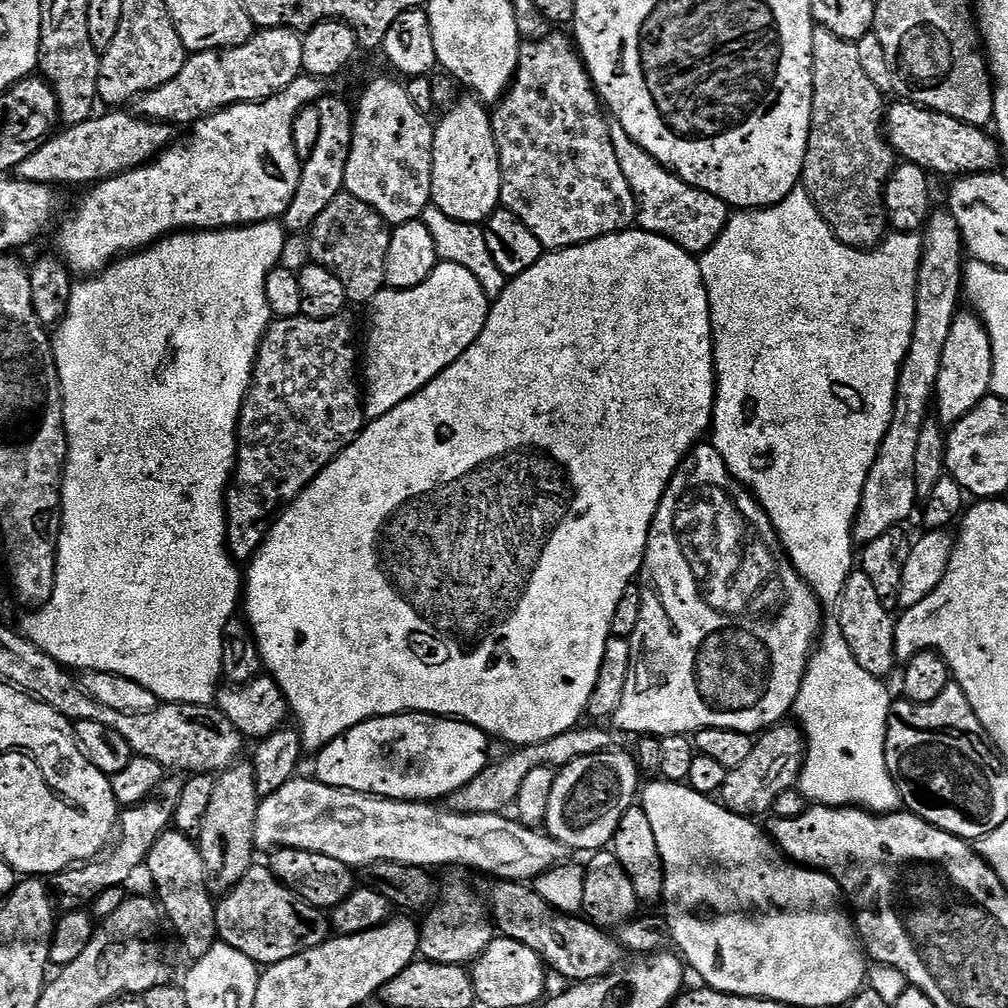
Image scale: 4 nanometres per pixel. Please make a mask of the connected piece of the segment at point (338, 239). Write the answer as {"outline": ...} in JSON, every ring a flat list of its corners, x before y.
{"outline":[[341,194,318,214,307,233,308,254,313,264,321,264,338,282,342,282,345,297,356,304,375,301,385,287,386,254,390,250,392,233,387,220,384,220,358,198]]}

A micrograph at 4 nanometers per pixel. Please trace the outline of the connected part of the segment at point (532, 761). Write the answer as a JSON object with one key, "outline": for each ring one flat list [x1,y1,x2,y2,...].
{"outline":[[577,726,571,732,563,732,549,740,543,740,537,744,525,744,512,750,501,764,489,763,487,768,474,777,466,786,462,786,457,792,451,792,446,797,447,811,458,816,481,816,482,814,504,814,515,805,518,798,518,790,522,790,522,782,533,770,539,768,564,768,572,760,594,754,595,752,607,752,609,748,617,747,617,733,607,732,604,728,584,728]]}

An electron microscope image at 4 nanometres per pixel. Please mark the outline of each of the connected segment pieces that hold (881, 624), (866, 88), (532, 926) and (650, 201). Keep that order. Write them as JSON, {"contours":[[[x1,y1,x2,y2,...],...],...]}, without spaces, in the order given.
{"contours":[[[862,570,853,571,844,583,844,593,838,598,840,604,840,623,838,629,844,635,846,645,850,648,858,665,877,678,887,678,892,667,898,664,896,655,896,620,888,613,885,601,874,590,874,584]],[[816,26,812,30,812,117,810,118,810,134,808,135,808,145,806,146,806,158,804,159,804,174,802,177,802,187,805,192,807,192,809,198,812,199,812,205,820,211,820,217,825,220,829,226,832,227,832,233,835,234,837,238,844,243,847,248,858,248,861,250,872,250,877,246,884,243,886,237,890,232,890,225,888,223,888,211,884,205,884,186,888,183,888,179,892,177,892,171,896,169,898,163,898,157,895,152,892,150,891,144,888,143,886,139,886,100,885,93,878,90,878,86,874,86,874,82,870,82,870,78,866,78,866,70,862,70,862,58,858,58,858,50,856,49,855,43,851,40,843,40,838,38,838,34,834,34,830,30]],[[500,882,495,885,497,888,492,892,492,908,496,911,496,920,505,937,509,940,517,940,530,950,539,954,545,965,550,966,560,976,569,976,572,982,593,982,601,978,611,977,616,963,620,960,622,949,615,939,607,936,607,931,601,930,597,925,584,918,573,918,571,915,557,912,551,904,547,904,538,893,535,887,524,882]],[[612,124,612,141,618,166,622,166,622,174,626,174,626,182,630,182,630,190,634,194,636,224,645,232,674,242,683,252,703,254,713,248,728,225,729,204,714,194,692,188,682,177,668,171,649,152,642,150,638,142,631,140,622,125]]]}

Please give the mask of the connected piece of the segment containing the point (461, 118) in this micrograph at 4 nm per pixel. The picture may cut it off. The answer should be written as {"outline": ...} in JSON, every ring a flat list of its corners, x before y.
{"outline":[[457,99,445,111,449,112,441,118,440,125,438,123,435,125,432,133,432,204,450,218,467,224,483,225,488,216,495,212,501,203,500,155,492,133,492,117,489,109,484,109,487,107,479,99,471,99]]}

